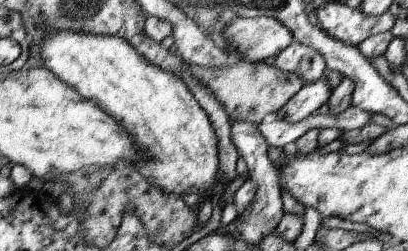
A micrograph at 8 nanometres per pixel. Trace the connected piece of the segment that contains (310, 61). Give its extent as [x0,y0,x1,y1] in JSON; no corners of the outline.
[274,41,326,85]

